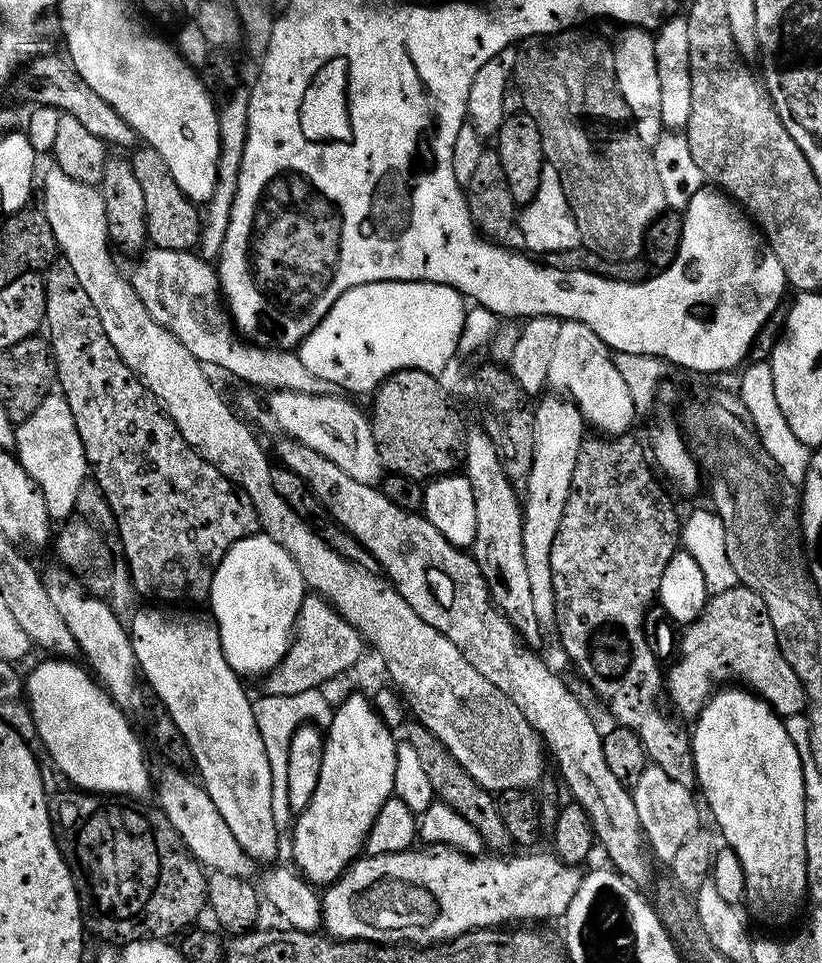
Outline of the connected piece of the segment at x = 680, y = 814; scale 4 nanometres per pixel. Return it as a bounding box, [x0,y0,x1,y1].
[630,766,700,862]

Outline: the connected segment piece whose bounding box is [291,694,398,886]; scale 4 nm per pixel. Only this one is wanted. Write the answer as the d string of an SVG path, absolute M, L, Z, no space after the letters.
M364 694L348 696L333 711L332 721L326 726L322 774L318 774L314 798L310 798L308 805L295 817L291 829L295 867L305 880L316 886L334 883L348 865L361 855L370 826L374 826L374 818L378 818L382 806L394 796L392 787L398 740L392 737L395 736L393 729L384 725L384 718L374 707L373 701L371 704L368 700L371 699Z

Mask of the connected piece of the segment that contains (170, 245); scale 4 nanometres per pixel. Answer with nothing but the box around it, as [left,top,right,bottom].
[130,146,201,251]

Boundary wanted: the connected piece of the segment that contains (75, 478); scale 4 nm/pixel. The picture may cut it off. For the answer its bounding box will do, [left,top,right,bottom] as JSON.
[14,394,89,522]

